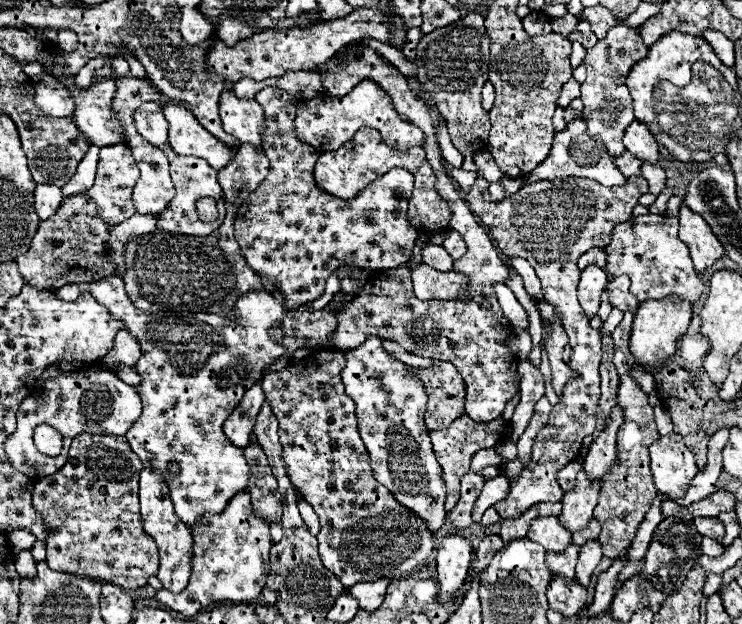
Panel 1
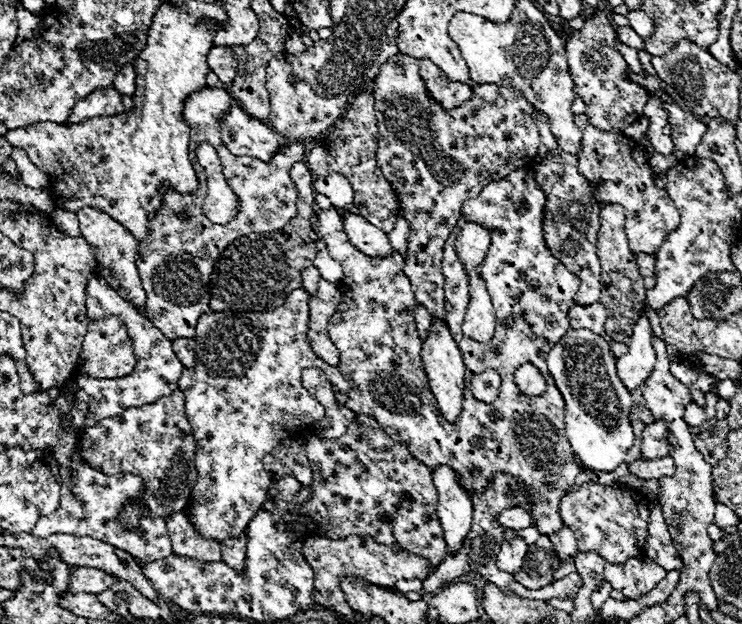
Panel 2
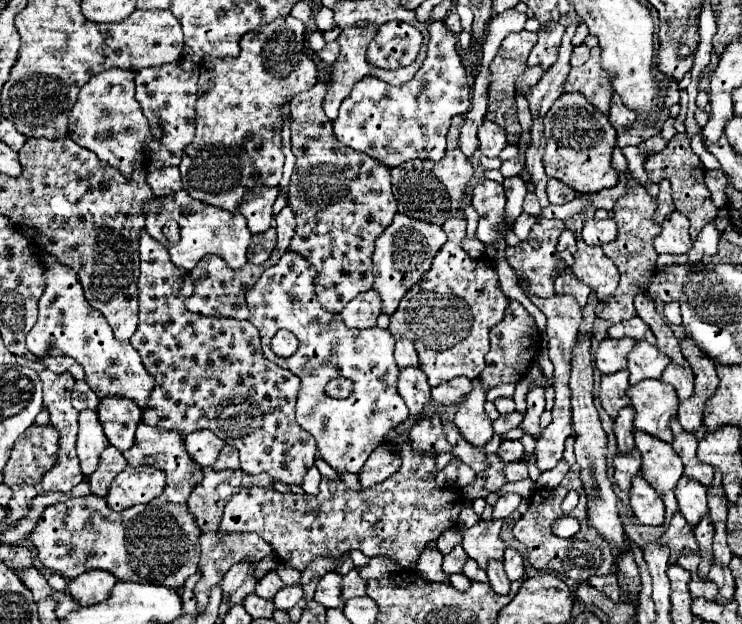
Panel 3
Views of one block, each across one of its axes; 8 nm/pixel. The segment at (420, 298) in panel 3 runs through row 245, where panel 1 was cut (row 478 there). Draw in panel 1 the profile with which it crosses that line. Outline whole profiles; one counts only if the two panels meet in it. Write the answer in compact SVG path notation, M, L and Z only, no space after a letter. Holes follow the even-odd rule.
M460 416L460 420L454 420L450 428L444 428L444 430L438 430L438 432L430 432L432 446L434 446L434 454L438 458L438 464L442 468L444 482L446 482L446 488L448 488L446 510L452 510L456 506L456 502L458 502L460 480L462 480L464 474L468 474L470 460L472 460L474 452L484 450L484 448L494 448L508 434L510 434L510 424L506 420L502 420L502 416L496 418L496 420L492 420L492 422L484 422L484 424L476 424L468 416Z

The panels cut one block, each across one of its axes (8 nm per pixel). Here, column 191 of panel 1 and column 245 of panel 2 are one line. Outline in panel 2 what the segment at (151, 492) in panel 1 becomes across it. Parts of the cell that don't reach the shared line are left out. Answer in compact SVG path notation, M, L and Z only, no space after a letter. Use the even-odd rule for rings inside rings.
M246 532L240 534L238 538L228 538L228 540L222 542L224 562L230 568L234 568L238 574L244 572L244 568L246 568L246 544L248 544Z

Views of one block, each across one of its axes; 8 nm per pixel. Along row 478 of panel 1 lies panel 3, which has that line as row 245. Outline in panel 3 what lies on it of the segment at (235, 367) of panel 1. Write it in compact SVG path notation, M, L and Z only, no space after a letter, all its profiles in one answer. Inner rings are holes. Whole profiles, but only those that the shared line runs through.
M180 190L172 196L164 196L164 198L152 198L144 206L146 206L148 234L154 236L158 242L162 242L168 248L170 260L176 266L180 266L184 270L192 270L206 254L220 256L222 260L226 260L226 264L230 268L236 268L236 270L248 262L246 250L248 250L252 234L246 226L246 218L240 212L226 212L212 204L194 200L186 190ZM168 220L176 220L180 226L180 242L176 242L176 244L170 244L162 234L162 228Z

